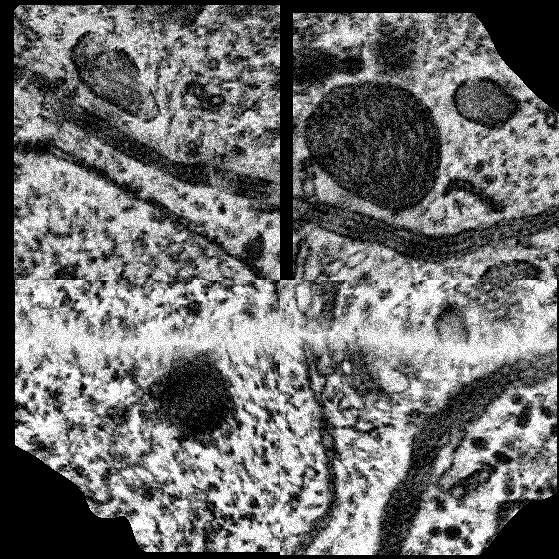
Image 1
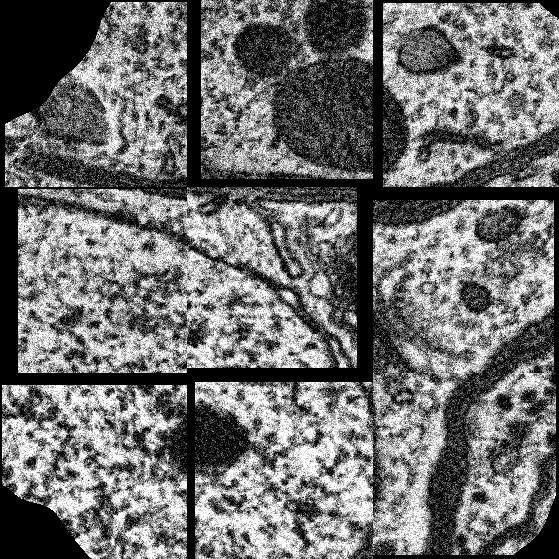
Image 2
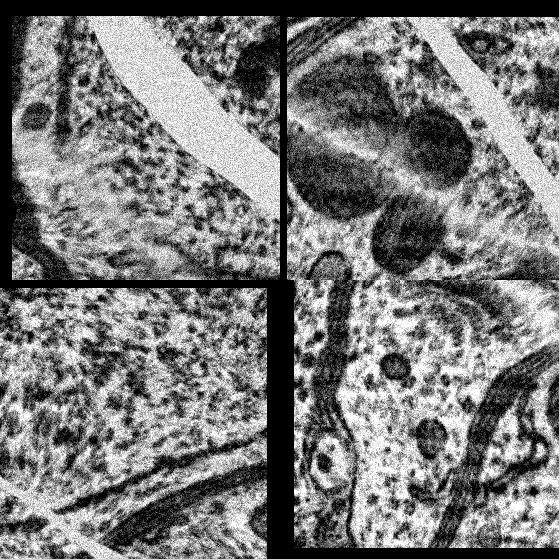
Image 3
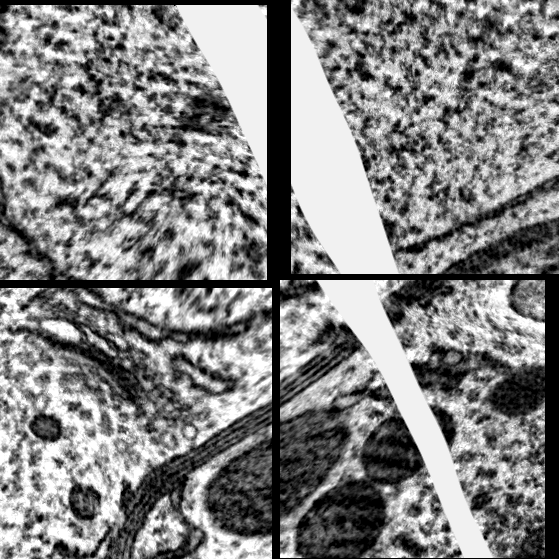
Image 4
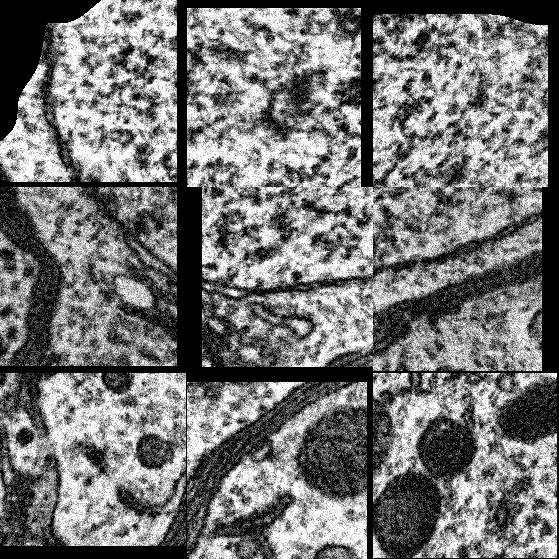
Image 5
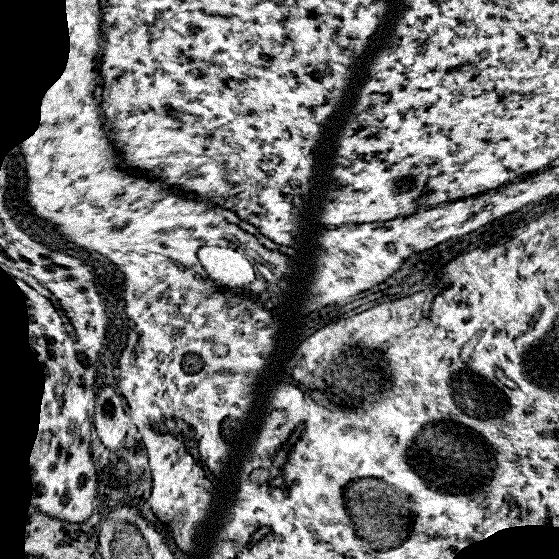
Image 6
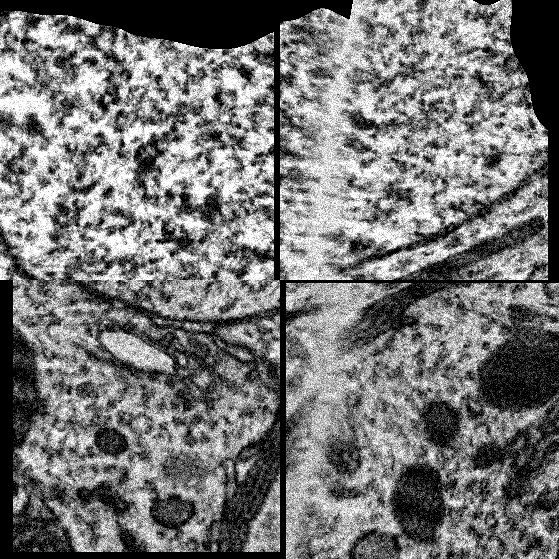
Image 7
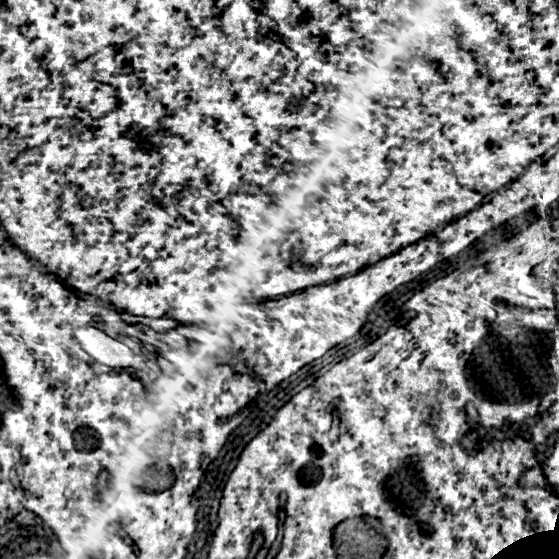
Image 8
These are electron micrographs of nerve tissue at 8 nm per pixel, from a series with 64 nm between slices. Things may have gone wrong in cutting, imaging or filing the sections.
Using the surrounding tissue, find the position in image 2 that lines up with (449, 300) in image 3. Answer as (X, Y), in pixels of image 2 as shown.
(398, 324)

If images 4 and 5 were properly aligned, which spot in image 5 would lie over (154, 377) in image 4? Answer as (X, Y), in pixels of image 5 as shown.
(249, 326)

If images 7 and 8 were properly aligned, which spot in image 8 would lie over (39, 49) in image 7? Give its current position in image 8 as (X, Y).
(40, 35)

